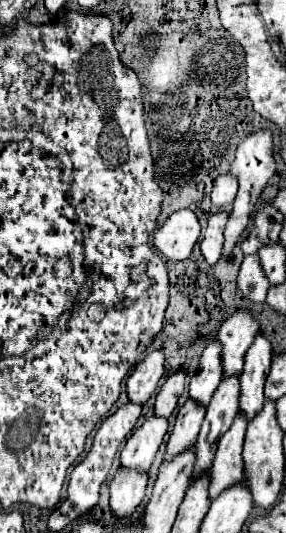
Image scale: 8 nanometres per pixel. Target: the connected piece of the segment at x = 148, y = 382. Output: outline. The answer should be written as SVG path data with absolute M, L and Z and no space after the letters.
M151 351L145 361L141 361L131 377L127 379L127 395L129 401L135 401L135 405L145 405L157 391L159 379L163 377L163 351Z

